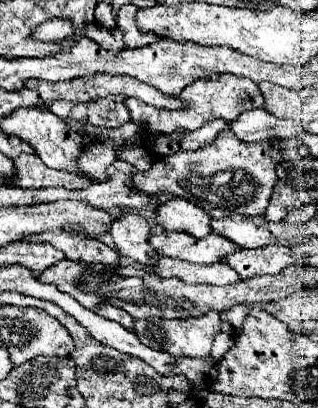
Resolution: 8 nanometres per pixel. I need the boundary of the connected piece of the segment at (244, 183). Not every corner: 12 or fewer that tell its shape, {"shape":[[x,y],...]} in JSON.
{"shape":[[221,131],[135,173],[211,217],[261,215],[281,149]]}

